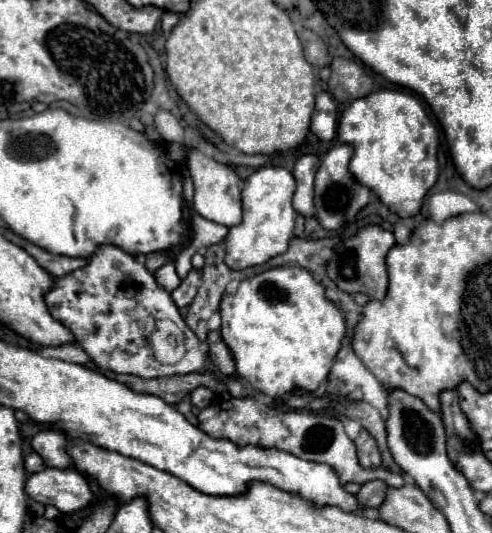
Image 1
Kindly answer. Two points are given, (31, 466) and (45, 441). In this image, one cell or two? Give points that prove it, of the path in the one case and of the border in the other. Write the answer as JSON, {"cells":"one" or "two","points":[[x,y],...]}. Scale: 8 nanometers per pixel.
{"cells":"two","points":[[30,451],[38,453],[43,458],[46,468]]}

